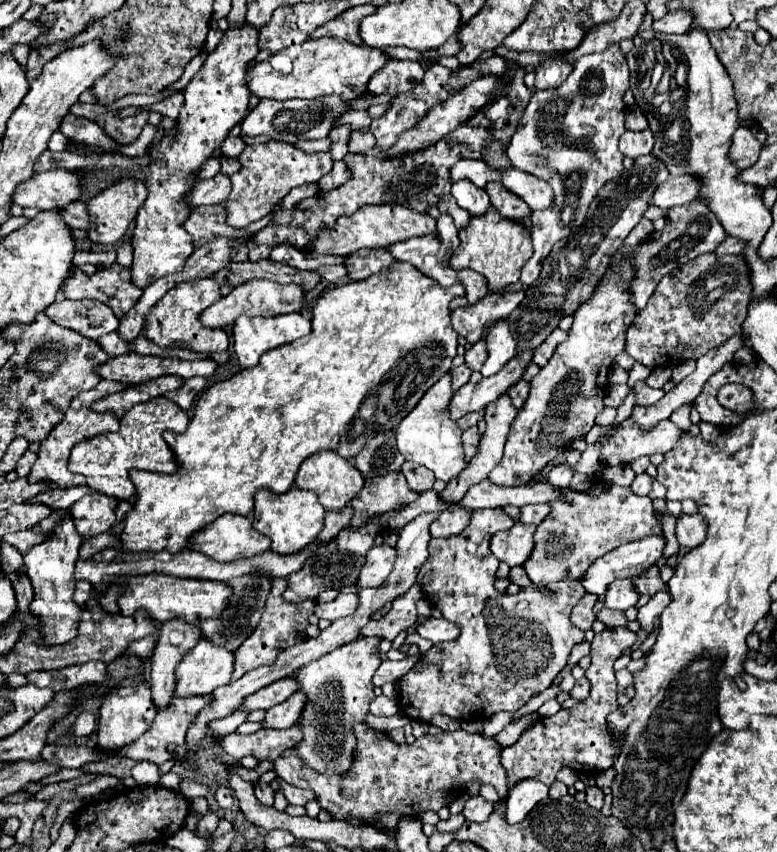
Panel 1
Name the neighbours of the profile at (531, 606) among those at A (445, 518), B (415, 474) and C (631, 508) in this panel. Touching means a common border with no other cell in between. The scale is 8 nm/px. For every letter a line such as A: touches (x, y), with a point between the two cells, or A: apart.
A: touches (455, 533)
B: apart
C: touches (561, 580)

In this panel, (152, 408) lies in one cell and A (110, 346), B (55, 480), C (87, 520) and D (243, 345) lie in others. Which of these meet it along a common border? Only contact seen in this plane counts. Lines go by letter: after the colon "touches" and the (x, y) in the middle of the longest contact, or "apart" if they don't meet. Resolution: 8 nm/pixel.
A: apart
B: touches (83, 441)
C: touches (107, 494)
D: apart

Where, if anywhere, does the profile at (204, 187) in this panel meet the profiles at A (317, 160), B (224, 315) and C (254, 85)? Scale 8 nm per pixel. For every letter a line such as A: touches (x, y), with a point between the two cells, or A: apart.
A: touches (229, 190)
B: apart
C: apart

